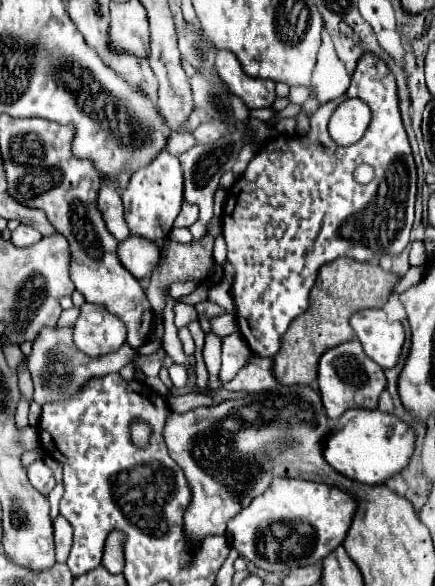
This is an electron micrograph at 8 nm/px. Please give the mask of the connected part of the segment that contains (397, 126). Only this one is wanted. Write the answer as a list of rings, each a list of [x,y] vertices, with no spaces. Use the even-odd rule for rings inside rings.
[[[368,54],[364,56],[364,60],[360,60],[352,76],[350,90],[340,96],[338,102],[332,100],[328,104],[322,104],[312,114],[312,126],[306,134],[280,134],[276,138],[270,138],[250,160],[244,174],[228,190],[222,212],[222,232],[228,246],[228,262],[234,266],[232,296],[236,304],[236,320],[240,334],[248,342],[250,350],[262,358],[276,356],[276,352],[280,350],[280,340],[288,330],[290,322],[308,310],[310,290],[316,284],[318,270],[324,264],[340,256],[376,262],[384,252],[400,254],[410,240],[410,230],[414,222],[414,198],[416,164],[400,120],[396,82],[394,76],[388,72],[386,64],[380,58]],[[348,98],[360,98],[362,102],[366,102],[372,110],[372,122],[358,142],[354,142],[352,146],[338,146],[330,138],[328,122],[334,110]],[[360,164],[368,164],[374,168],[372,182],[360,184],[354,180],[354,170]]]

